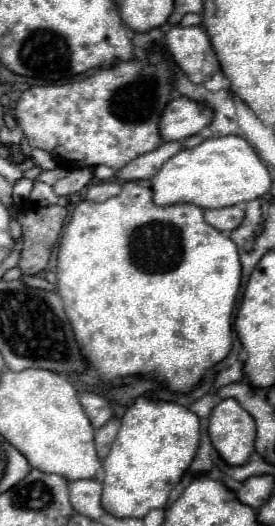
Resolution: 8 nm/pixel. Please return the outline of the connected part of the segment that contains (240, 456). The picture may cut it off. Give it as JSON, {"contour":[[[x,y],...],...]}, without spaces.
{"contour":[[[222,399],[210,415],[208,433],[218,455],[228,465],[244,465],[254,449],[256,425],[236,399]]]}

